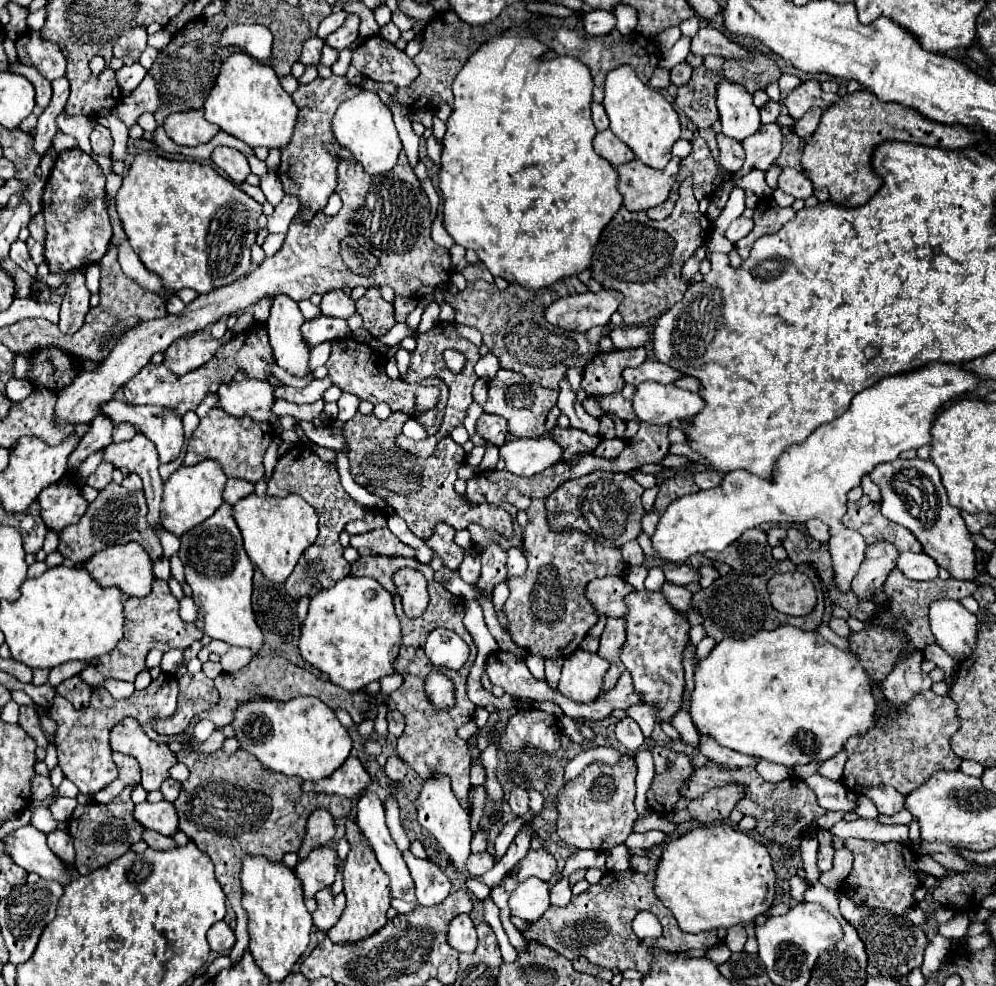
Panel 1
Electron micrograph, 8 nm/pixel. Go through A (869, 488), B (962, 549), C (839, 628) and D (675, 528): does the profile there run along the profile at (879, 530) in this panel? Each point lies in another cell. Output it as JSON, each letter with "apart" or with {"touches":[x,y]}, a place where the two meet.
{"A":{"touches":[871,499]},"B":{"touches":[901,525]},"C":"apart","D":{"touches":[850,528]}}

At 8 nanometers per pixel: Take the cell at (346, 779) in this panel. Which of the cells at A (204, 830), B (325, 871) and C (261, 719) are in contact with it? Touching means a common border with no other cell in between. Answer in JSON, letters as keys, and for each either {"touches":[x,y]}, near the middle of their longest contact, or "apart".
{"A":{"touches":[324,793]},"B":"apart","C":{"touches":[331,773]}}

